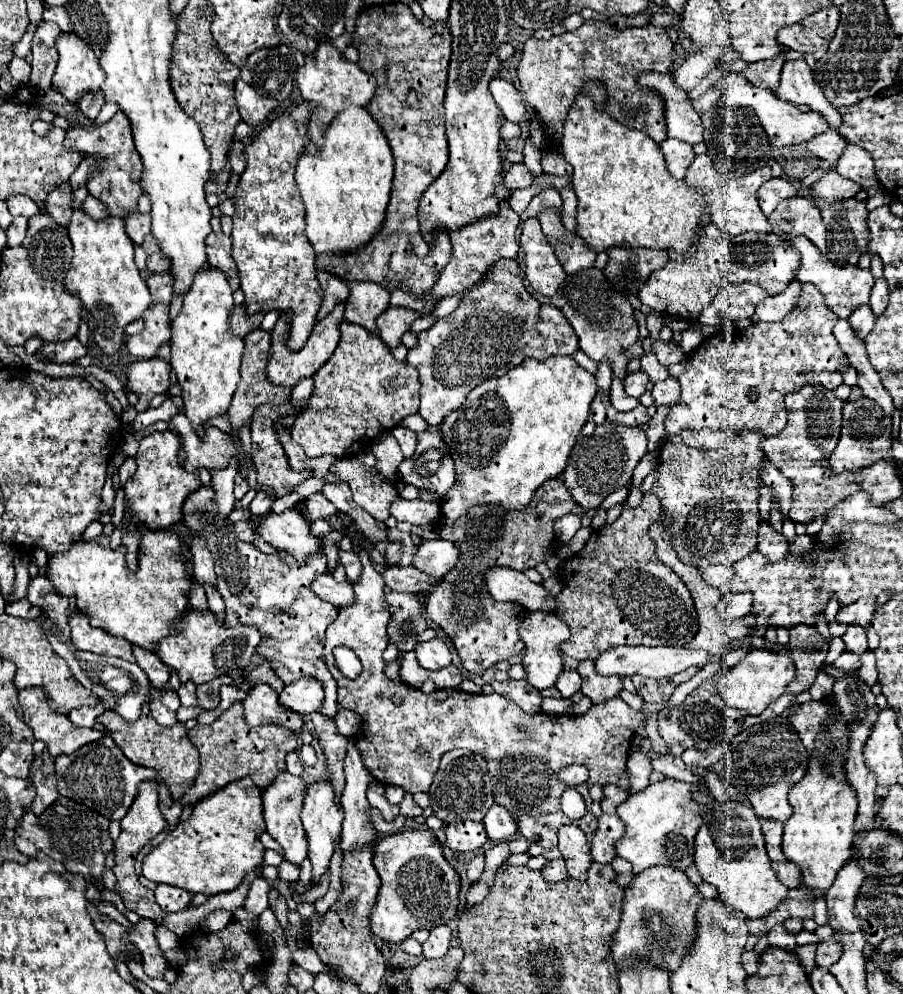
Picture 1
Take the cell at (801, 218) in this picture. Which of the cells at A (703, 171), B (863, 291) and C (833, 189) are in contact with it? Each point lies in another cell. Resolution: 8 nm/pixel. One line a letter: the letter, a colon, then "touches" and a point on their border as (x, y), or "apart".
A: touches (770, 224)
B: touches (807, 239)
C: touches (813, 202)

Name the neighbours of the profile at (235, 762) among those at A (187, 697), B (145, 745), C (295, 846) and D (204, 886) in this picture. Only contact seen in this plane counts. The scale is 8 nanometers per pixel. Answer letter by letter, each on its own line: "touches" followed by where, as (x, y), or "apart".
A: apart
B: touches (198, 757)
C: touches (272, 779)
D: touches (232, 781)

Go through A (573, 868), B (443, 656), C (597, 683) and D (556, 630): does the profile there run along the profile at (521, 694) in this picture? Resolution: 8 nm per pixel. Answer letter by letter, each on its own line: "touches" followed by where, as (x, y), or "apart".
A: apart
B: apart
C: apart
D: touches (532, 685)

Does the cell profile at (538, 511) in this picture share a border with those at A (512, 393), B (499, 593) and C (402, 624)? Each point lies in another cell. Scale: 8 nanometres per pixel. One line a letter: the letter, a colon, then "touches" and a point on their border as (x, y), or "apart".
A: touches (500, 506)
B: touches (498, 599)
C: touches (423, 610)

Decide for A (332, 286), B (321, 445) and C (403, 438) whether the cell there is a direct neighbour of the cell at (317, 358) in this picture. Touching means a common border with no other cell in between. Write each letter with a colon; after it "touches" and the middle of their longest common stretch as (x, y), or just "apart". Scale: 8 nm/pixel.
A: touches (329, 312)
B: touches (333, 350)
C: apart

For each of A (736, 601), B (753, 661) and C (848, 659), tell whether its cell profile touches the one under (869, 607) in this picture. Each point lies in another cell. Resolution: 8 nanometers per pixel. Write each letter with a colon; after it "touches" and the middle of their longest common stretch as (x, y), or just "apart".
A: apart
B: apart
C: apart

